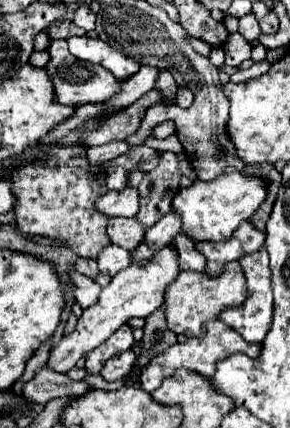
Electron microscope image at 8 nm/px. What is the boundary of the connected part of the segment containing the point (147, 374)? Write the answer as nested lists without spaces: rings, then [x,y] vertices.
[[[212,320],[206,324],[204,336],[188,338],[184,344],[176,344],[176,346],[164,350],[162,354],[154,356],[148,362],[148,366],[140,372],[140,382],[146,392],[154,392],[158,388],[158,384],[162,382],[162,378],[168,378],[178,368],[186,368],[186,370],[192,370],[192,372],[198,372],[204,376],[212,376],[216,372],[218,360],[228,358],[232,354],[246,354],[250,358],[256,358],[258,352],[260,352],[260,346],[248,346],[248,342],[244,342],[234,330],[228,330],[228,326],[224,326],[220,320]]]

